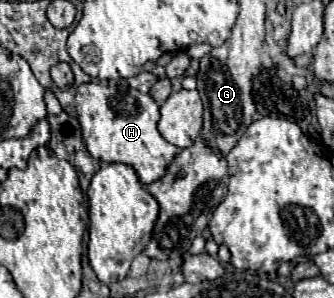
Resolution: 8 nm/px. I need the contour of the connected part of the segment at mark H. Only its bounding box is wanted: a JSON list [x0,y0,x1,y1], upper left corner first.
[75,82,181,186]

